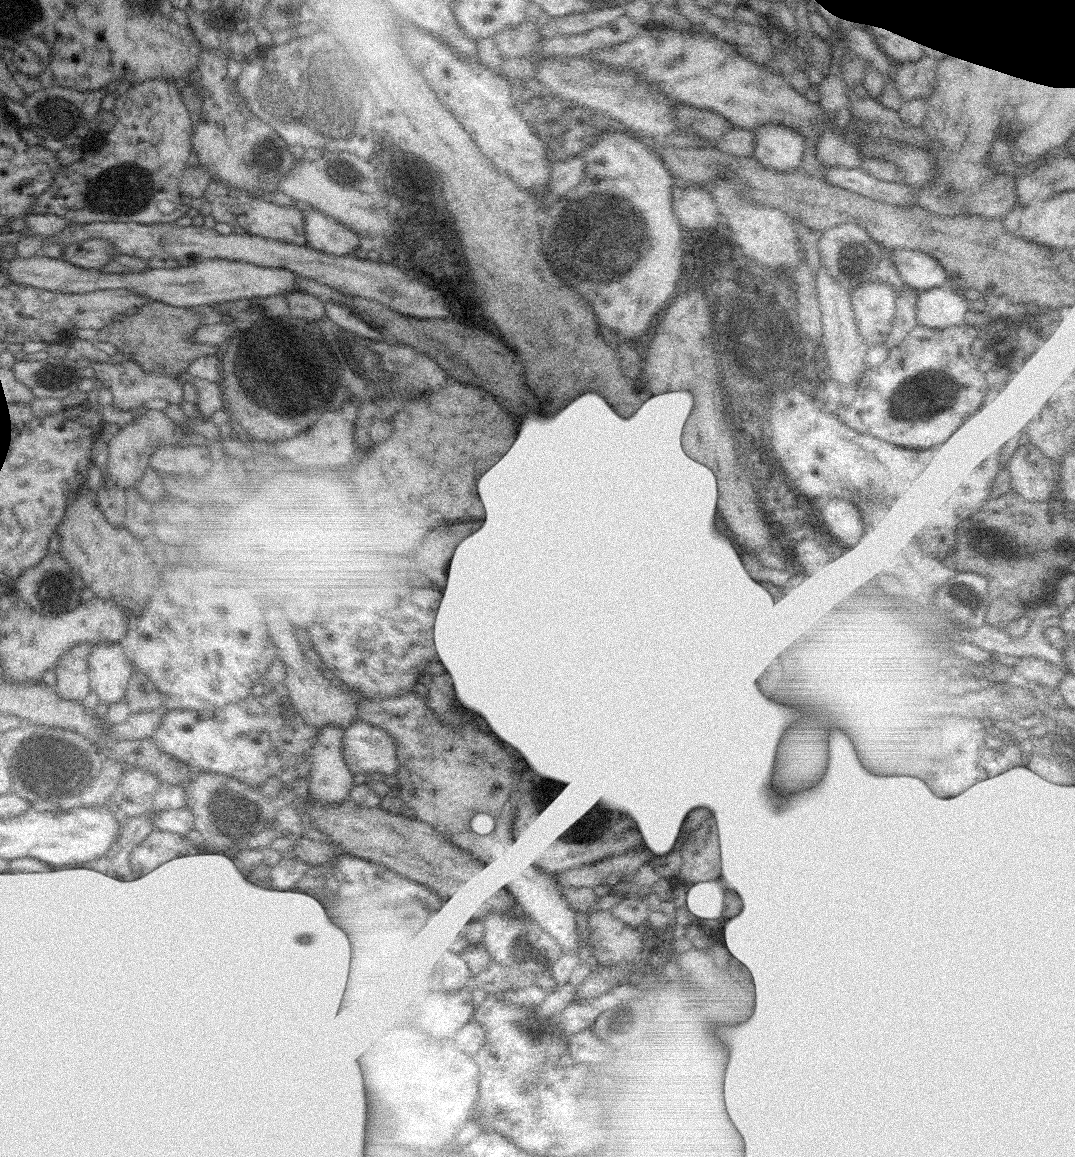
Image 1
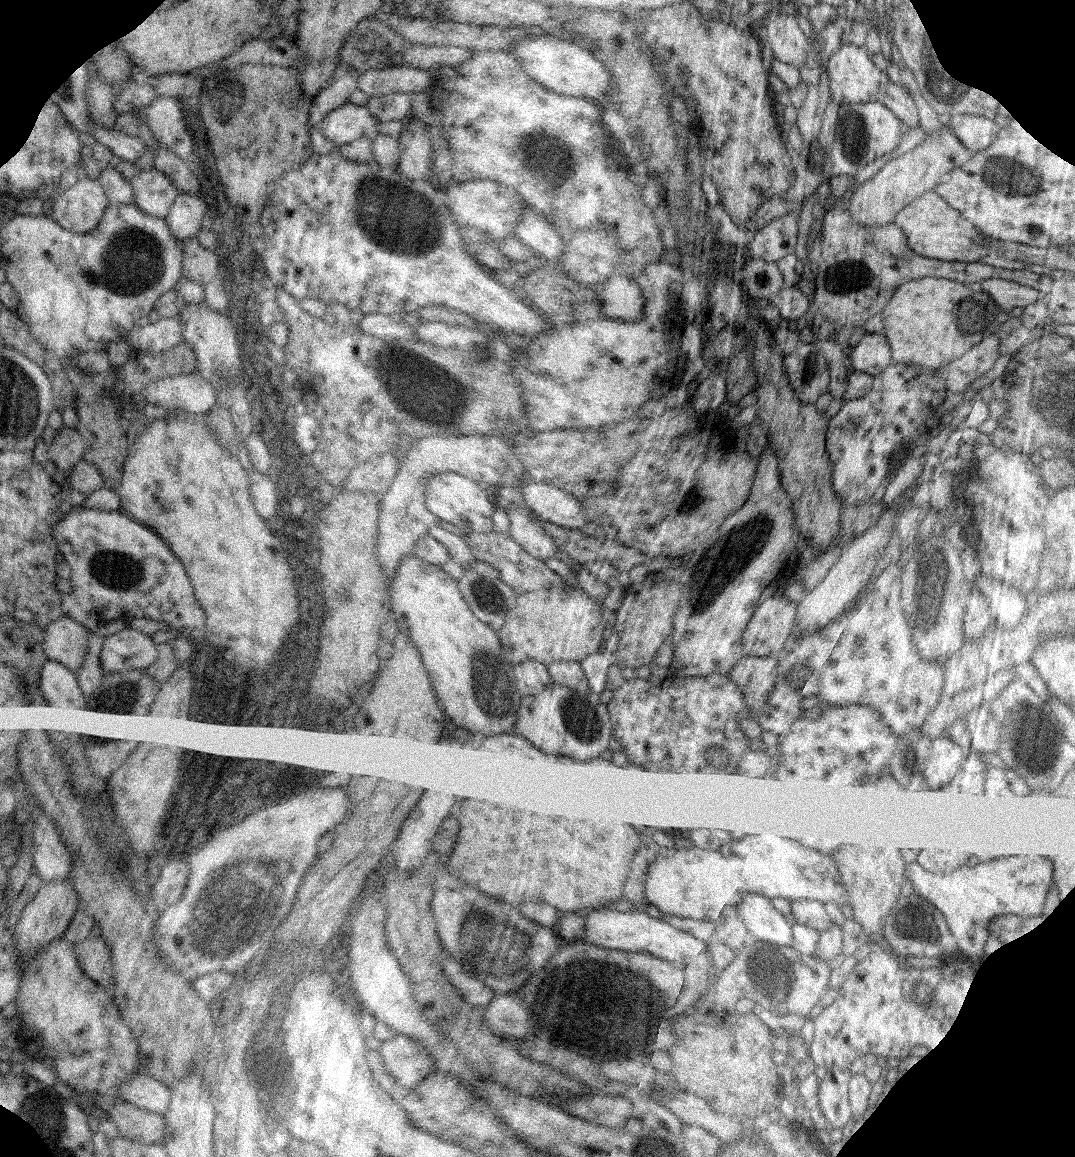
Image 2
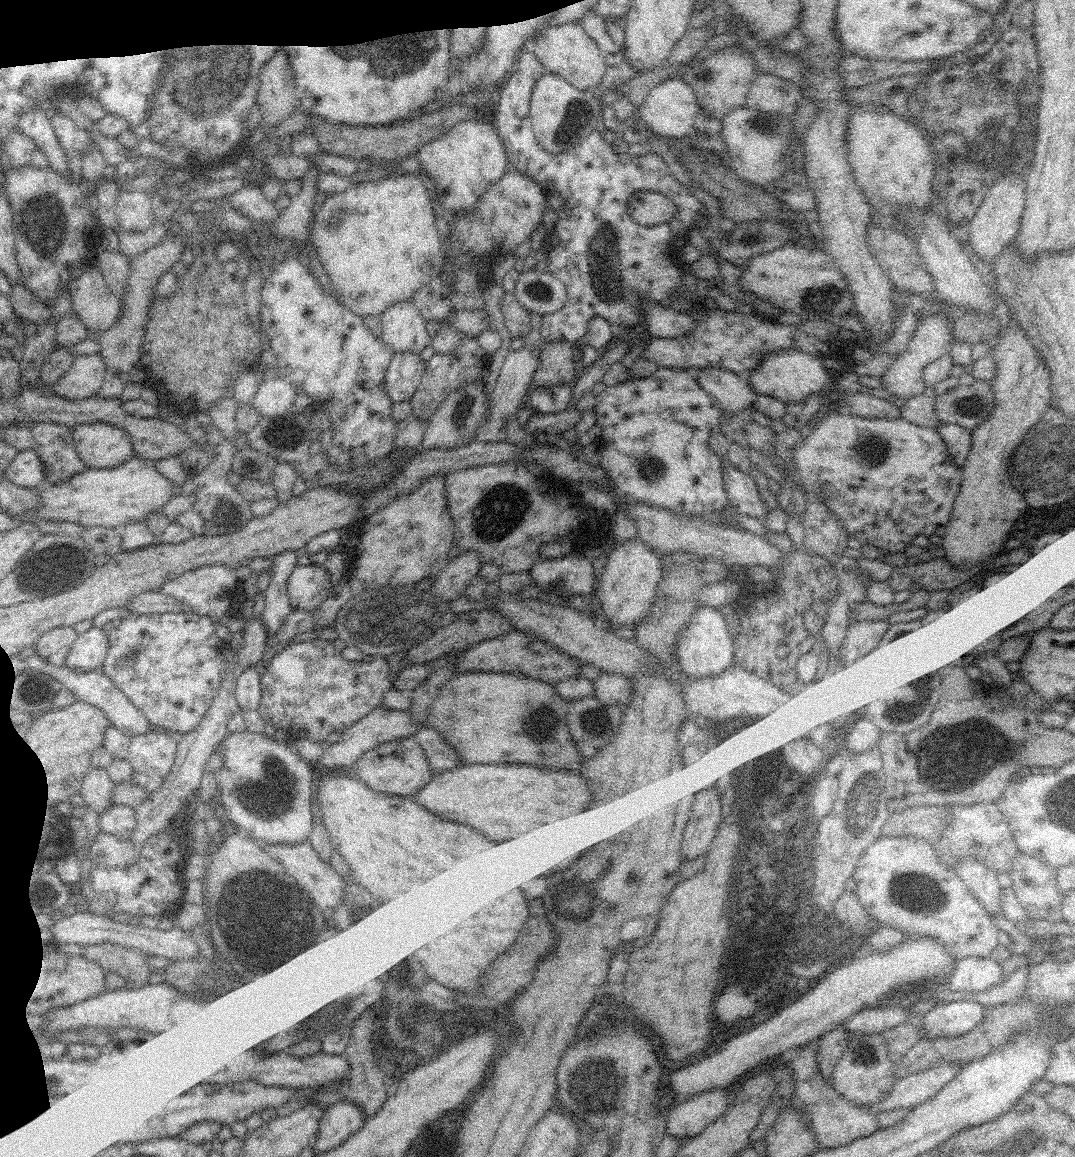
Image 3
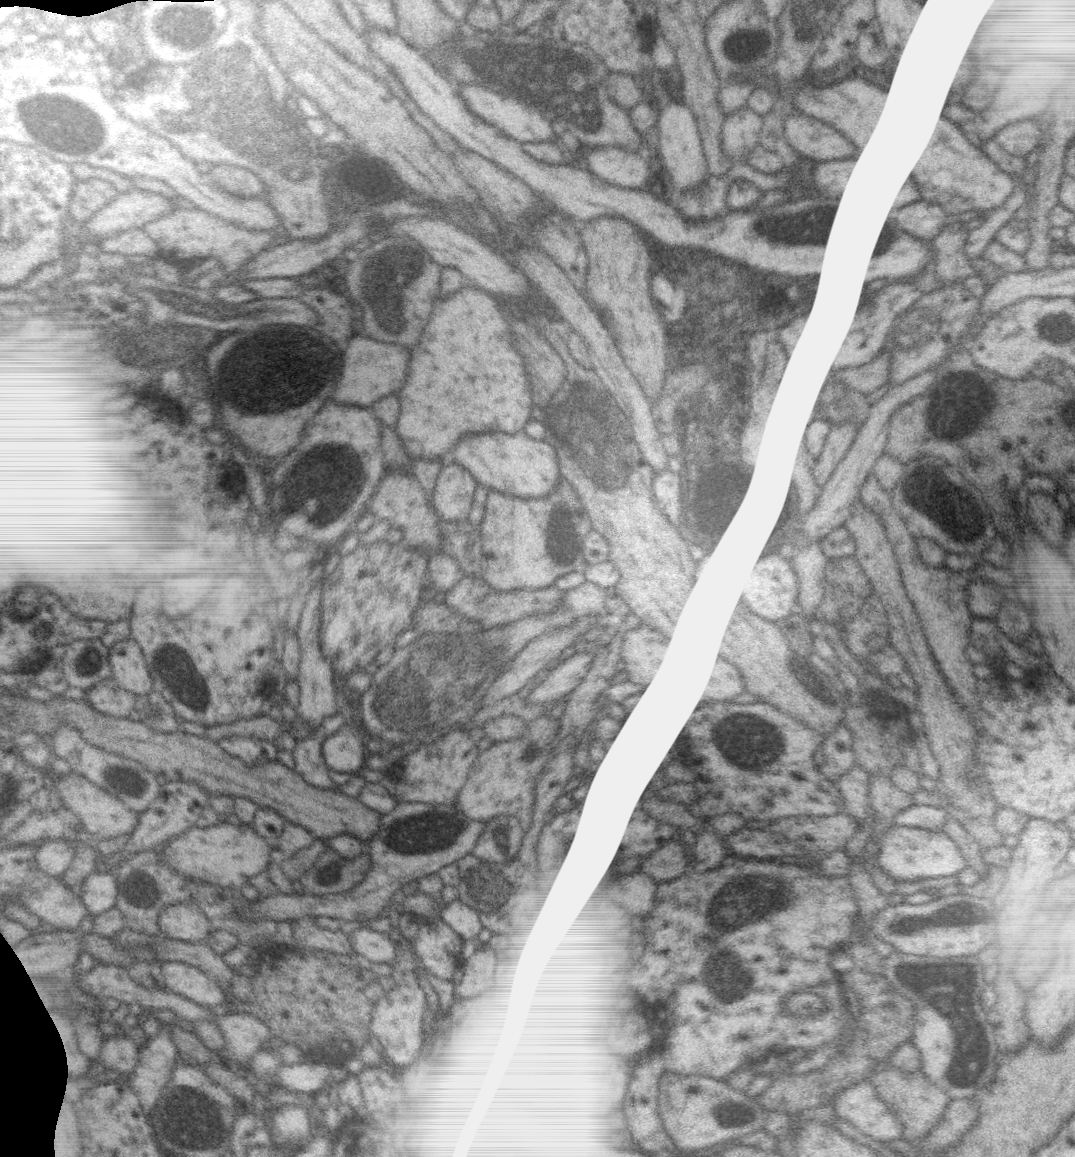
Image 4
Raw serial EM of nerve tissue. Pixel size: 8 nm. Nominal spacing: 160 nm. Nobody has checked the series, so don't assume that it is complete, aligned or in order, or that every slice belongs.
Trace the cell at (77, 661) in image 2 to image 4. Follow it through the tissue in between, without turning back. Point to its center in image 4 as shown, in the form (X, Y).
(924, 219)

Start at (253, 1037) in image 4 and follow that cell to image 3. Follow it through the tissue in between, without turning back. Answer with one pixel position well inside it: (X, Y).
(92, 300)

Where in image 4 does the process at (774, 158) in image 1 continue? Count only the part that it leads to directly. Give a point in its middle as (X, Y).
(679, 137)

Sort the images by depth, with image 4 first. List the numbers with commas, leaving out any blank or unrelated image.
4, 3, 1, 2

